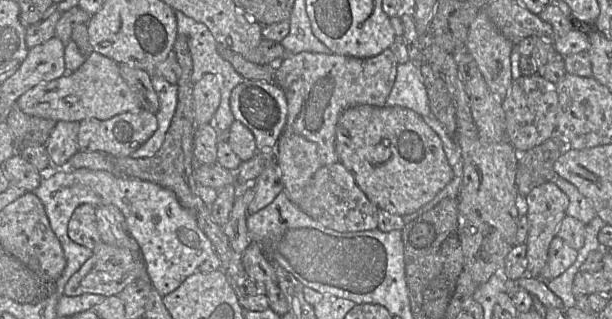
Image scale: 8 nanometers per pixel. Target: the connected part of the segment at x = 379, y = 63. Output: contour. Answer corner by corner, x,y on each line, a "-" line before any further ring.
390,49
370,58
311,52
286,55
274,69
274,82
287,98
287,121
284,131
313,142
321,166
338,162
335,130
340,114
359,105
385,106
396,78
397,65

